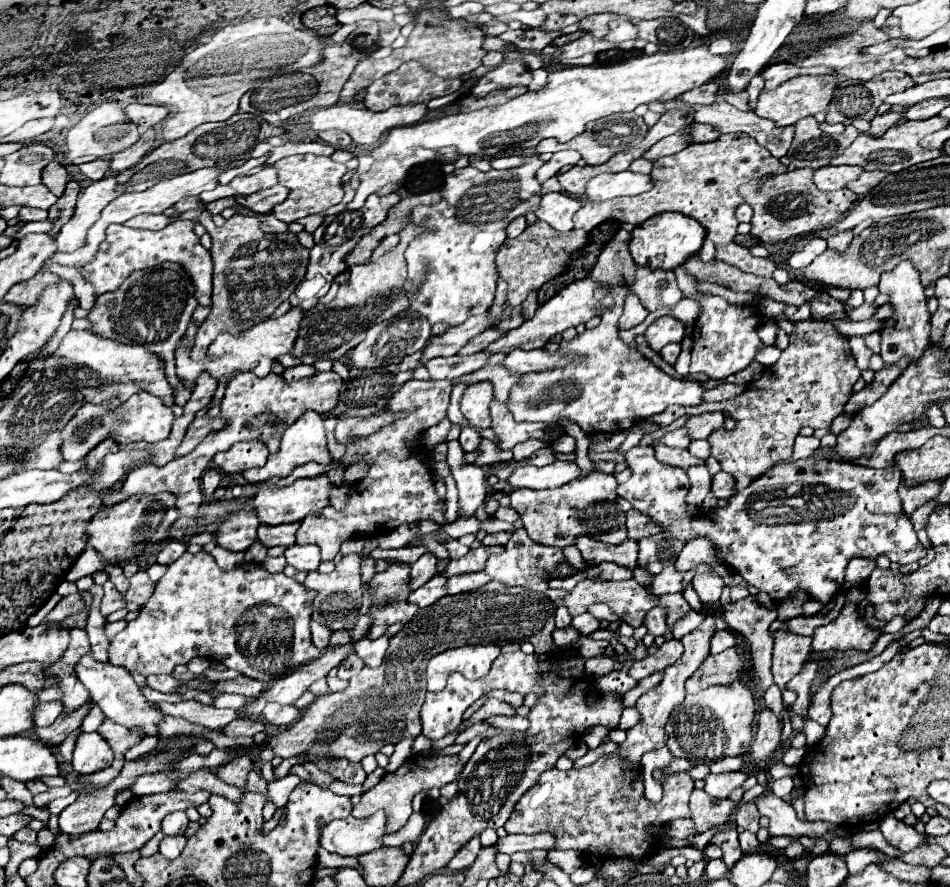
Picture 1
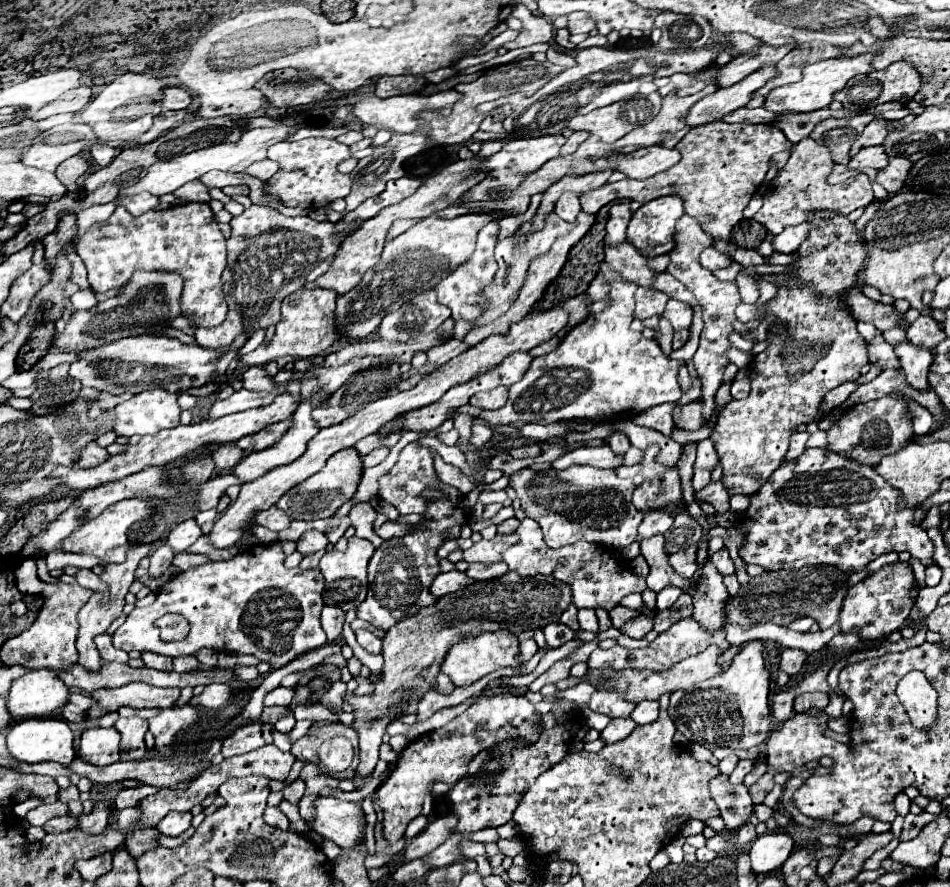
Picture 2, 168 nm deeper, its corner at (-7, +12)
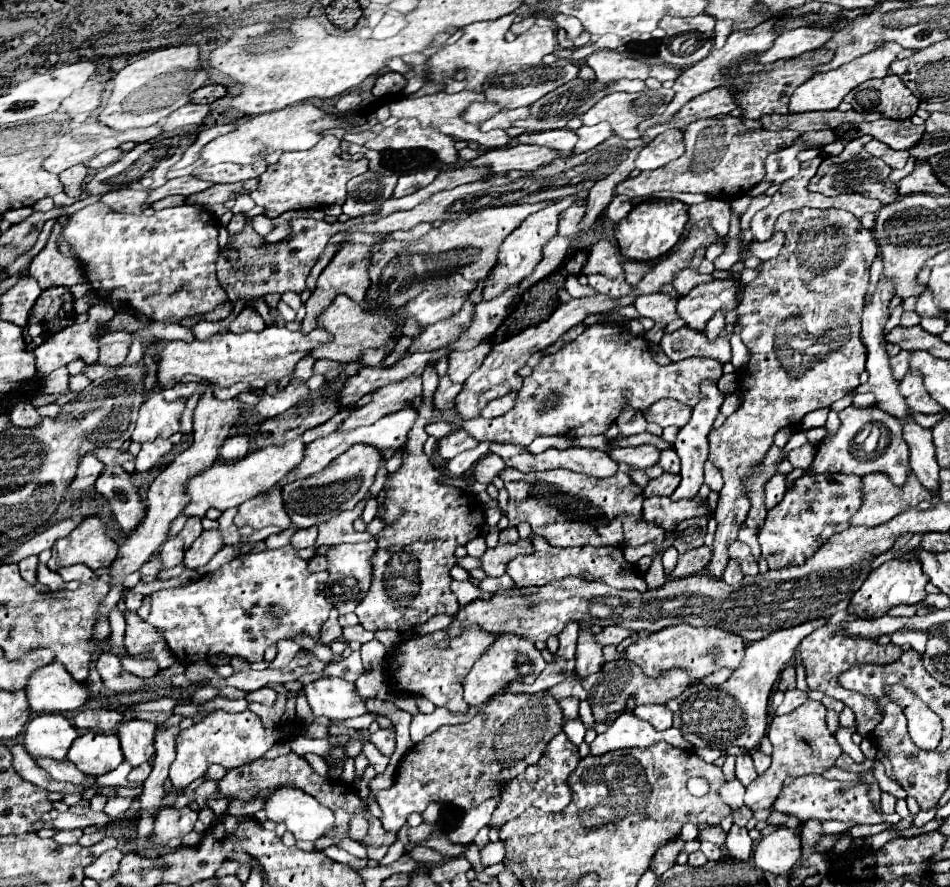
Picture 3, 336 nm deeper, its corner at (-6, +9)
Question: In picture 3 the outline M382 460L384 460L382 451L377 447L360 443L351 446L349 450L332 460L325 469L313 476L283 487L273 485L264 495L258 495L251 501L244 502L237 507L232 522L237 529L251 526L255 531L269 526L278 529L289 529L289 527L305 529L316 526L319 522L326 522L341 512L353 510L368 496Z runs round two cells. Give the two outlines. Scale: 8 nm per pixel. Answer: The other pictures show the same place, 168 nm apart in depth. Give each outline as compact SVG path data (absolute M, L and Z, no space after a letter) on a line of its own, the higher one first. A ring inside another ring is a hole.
M359 443L337 456L325 469L313 476L283 486L284 508L289 514L292 527L309 528L319 522L326 522L341 512L353 510L368 496L382 460L384 458L381 449Z
M273 485L264 495L258 495L238 506L232 522L237 529L251 526L255 531L269 526L275 526L278 529L292 527L289 514L284 508L282 487Z

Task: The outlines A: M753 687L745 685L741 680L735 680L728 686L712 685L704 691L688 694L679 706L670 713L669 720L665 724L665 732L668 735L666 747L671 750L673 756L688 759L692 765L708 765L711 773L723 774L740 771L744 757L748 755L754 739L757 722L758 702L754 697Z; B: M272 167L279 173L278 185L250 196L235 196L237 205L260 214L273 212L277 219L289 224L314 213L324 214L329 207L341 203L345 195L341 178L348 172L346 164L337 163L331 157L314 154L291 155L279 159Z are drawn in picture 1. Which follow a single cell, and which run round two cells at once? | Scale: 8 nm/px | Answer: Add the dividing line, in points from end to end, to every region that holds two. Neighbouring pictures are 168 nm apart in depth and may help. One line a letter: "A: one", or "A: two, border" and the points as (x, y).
A: two, border (743, 757), (741, 755), (724, 756), (709, 765)
B: two, border (278, 184), (281, 184), (288, 194), (271, 209), (272, 211)

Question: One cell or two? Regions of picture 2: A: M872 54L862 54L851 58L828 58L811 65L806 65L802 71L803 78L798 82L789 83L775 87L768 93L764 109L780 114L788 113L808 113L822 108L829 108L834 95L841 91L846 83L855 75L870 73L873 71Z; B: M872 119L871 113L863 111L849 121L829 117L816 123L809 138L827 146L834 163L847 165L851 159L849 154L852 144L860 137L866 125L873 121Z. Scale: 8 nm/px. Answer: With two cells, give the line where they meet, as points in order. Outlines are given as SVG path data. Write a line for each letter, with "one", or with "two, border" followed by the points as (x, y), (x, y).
A: one
B: one

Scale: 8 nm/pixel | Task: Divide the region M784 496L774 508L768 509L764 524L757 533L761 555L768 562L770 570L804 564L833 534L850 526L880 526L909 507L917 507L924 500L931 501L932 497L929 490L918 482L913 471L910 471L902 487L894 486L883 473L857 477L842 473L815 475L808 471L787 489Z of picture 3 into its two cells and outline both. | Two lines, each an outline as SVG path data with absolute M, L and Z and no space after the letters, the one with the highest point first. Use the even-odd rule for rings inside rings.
M808 471L797 479L794 486L787 489L783 500L768 509L764 524L758 529L761 555L768 562L770 570L804 564L830 536L849 529L849 518L858 512L862 503L861 488L862 477L857 475L815 475Z
M910 471L907 482L902 487L897 487L892 484L890 478L883 473L866 474L862 477L862 503L858 512L852 518L849 518L849 525L853 527L866 526L866 528L874 528L892 520L909 507L917 507L920 502L931 501L932 495L925 486L918 482L917 476L913 471Z

